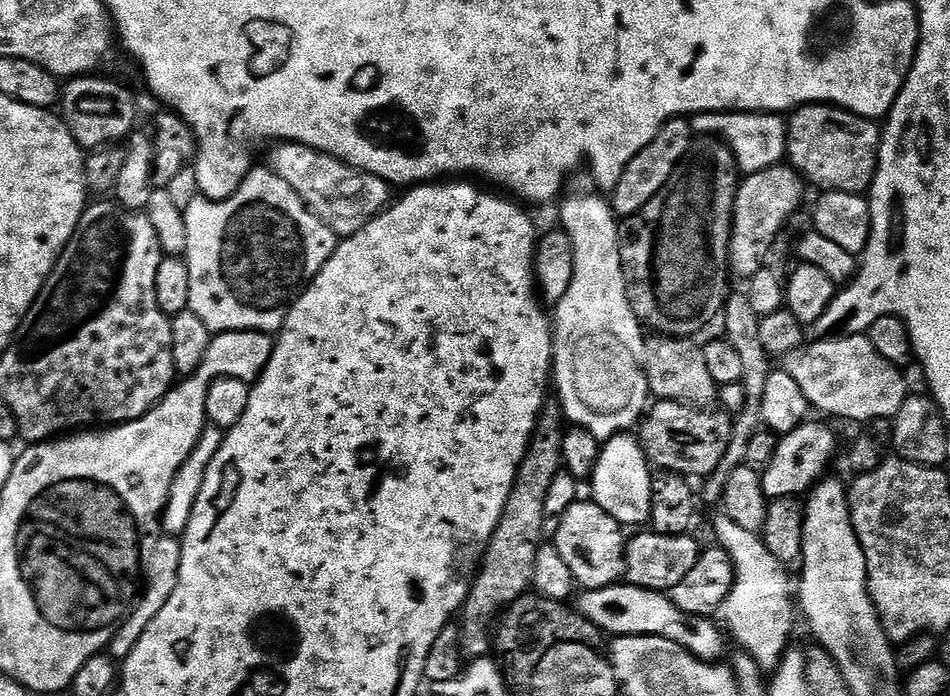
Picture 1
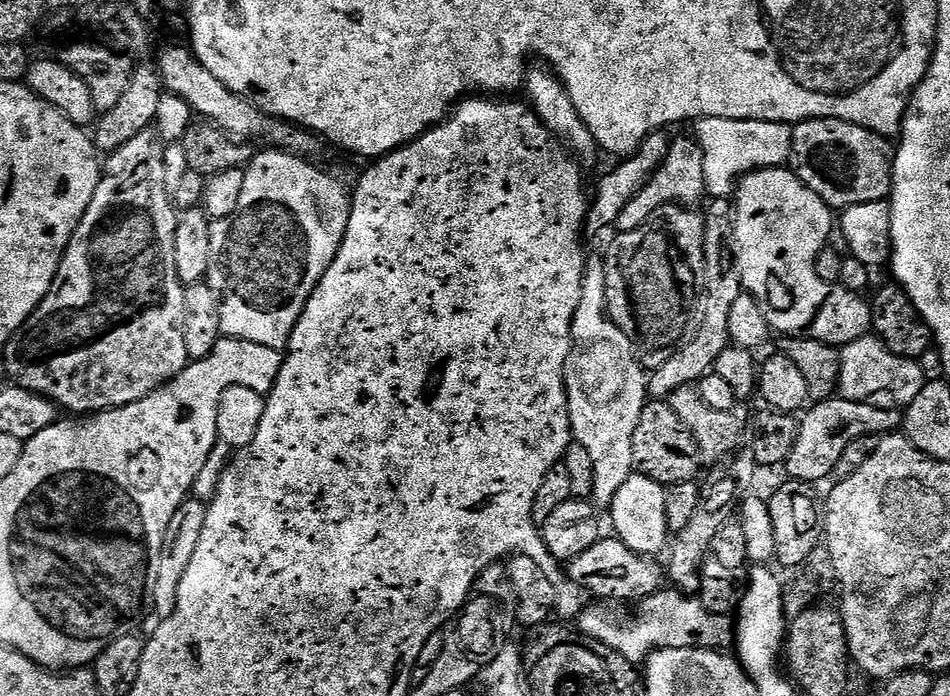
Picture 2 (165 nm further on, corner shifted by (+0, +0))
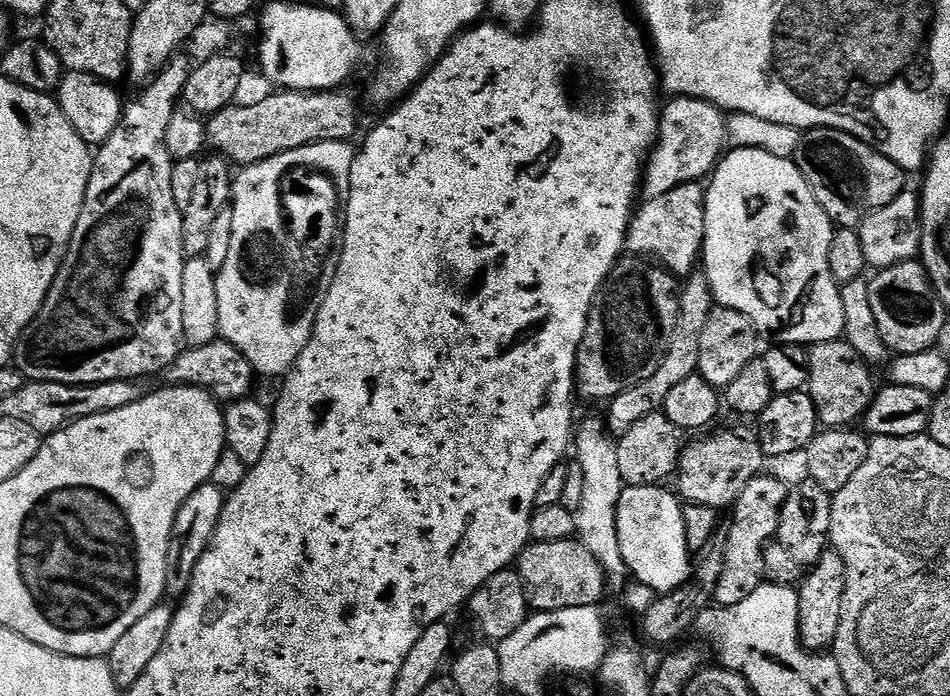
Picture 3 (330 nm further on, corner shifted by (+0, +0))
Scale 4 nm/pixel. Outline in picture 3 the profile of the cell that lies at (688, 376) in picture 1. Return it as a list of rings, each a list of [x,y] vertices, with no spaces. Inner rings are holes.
[[[736,428],[733,432],[715,432],[701,435],[696,438],[701,440],[696,440],[693,444],[683,445],[678,465],[678,495],[681,501],[690,504],[728,510],[736,503],[738,494],[746,490],[749,482],[765,471],[766,457],[755,431],[747,432],[744,428]]]

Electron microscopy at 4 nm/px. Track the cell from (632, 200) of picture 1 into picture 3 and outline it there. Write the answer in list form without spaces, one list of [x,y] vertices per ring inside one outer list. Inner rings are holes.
[[[695,183],[678,186],[670,190],[670,194],[662,194],[662,198],[644,200],[633,211],[632,220],[628,224],[627,251],[633,257],[647,258],[661,268],[667,268],[677,278],[691,276],[704,251],[705,195],[705,189]]]

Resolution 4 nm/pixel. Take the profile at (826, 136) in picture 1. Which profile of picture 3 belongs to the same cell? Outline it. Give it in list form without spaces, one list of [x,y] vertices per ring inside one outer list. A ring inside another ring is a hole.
[[[810,128],[801,135],[798,142],[796,155],[794,157],[798,170],[802,174],[802,178],[806,178],[806,182],[810,186],[810,190],[814,194],[819,211],[824,211],[830,219],[833,220],[833,225],[842,228],[856,228],[864,219],[874,210],[882,210],[882,206],[890,206],[890,202],[894,202],[894,198],[898,198],[898,194],[902,194],[906,190],[906,173],[904,169],[898,167],[894,162],[890,162],[890,158],[883,156],[876,148],[870,147],[866,142],[862,142],[858,138],[854,138],[850,134],[846,134],[842,130],[834,130],[833,128]]]

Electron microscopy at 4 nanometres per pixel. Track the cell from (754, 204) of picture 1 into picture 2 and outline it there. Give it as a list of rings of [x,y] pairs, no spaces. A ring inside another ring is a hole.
[[[731,199],[712,200],[704,218],[704,274],[702,277],[702,299],[698,304],[700,325],[695,325],[690,339],[681,344],[679,350],[662,366],[648,376],[648,394],[652,400],[667,401],[675,388],[695,385],[702,377],[713,371],[718,362],[718,354],[730,346],[728,323],[734,298],[742,295],[740,276],[736,273],[734,255],[734,204]]]

